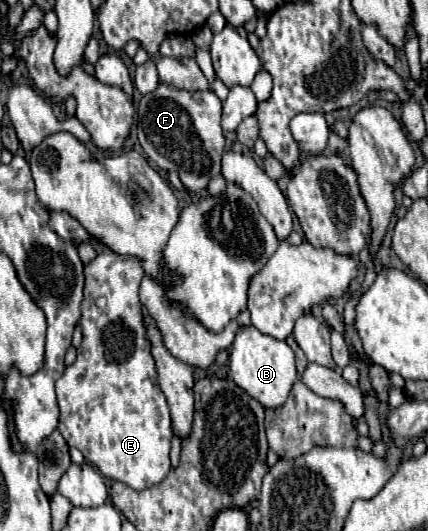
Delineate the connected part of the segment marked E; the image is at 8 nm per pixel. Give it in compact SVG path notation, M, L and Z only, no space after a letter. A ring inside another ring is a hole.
M105 248L103 252L99 252L89 264L85 264L85 290L83 290L83 302L81 302L81 330L83 330L83 340L81 340L81 346L77 348L77 360L73 366L67 366L63 376L57 380L57 404L59 404L59 432L61 436L65 438L65 442L69 446L75 446L83 452L85 456L85 462L95 466L103 476L111 478L111 480L119 480L127 486L131 486L133 490L145 490L149 486L155 486L159 484L171 464L169 464L169 448L171 448L171 436L173 436L173 430L171 430L171 418L169 418L169 410L167 410L167 400L165 400L165 394L161 392L159 384L157 384L157 370L155 370L155 364L153 364L153 356L149 352L149 340L145 340L145 326L141 324L141 312L143 312L143 306L139 302L139 284L141 284L141 278L145 276L145 270L143 270L143 264L139 258L135 256L121 256L121 254L115 254L113 250ZM99 296L105 296L107 298L107 310L105 312L99 312L99 308L95 306L95 300Z

